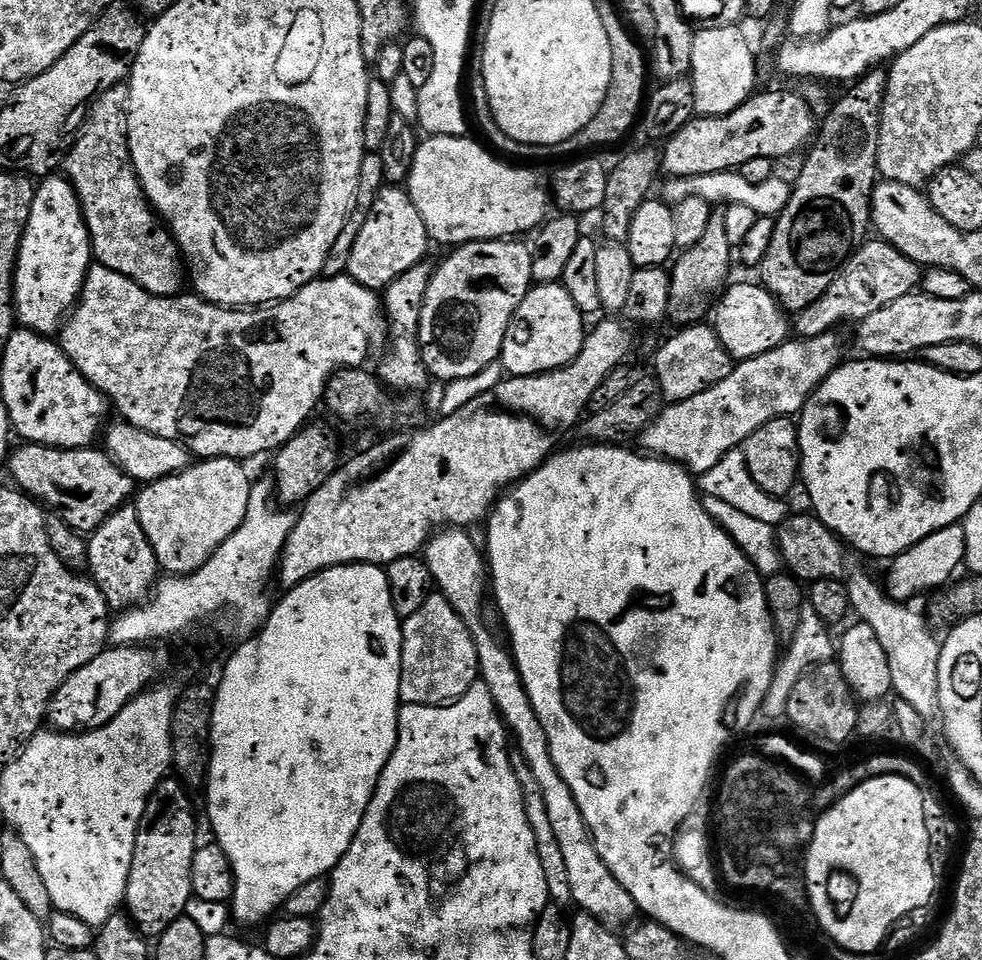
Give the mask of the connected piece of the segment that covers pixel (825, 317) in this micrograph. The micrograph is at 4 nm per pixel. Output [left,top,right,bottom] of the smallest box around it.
[794,238,922,340]

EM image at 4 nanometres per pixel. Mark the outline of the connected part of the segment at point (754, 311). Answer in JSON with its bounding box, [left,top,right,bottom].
[714,282,790,361]

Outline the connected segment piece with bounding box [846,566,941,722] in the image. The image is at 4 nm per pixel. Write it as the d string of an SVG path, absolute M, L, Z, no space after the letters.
M855 566L846 572L848 602L851 611L856 612L855 619L859 623L870 626L874 634L878 634L878 642L882 642L882 650L886 650L886 658L890 662L890 678L892 692L899 699L905 700L925 722L937 719L940 703L938 702L938 662L940 661L941 641L931 632L929 621L920 616L907 603L892 599L883 587L876 585L876 580L868 572Z

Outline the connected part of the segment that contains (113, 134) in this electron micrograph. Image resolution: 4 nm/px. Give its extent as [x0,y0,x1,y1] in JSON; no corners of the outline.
[63,86,186,296]

